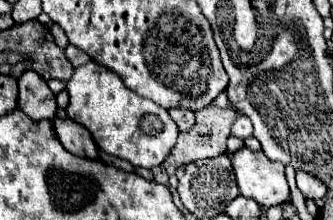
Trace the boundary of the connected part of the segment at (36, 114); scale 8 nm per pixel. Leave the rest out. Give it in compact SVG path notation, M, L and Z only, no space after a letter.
M33 70L21 74L19 78L19 102L17 106L31 118L31 120L53 120L57 112L55 94L49 90L47 82L39 78Z

